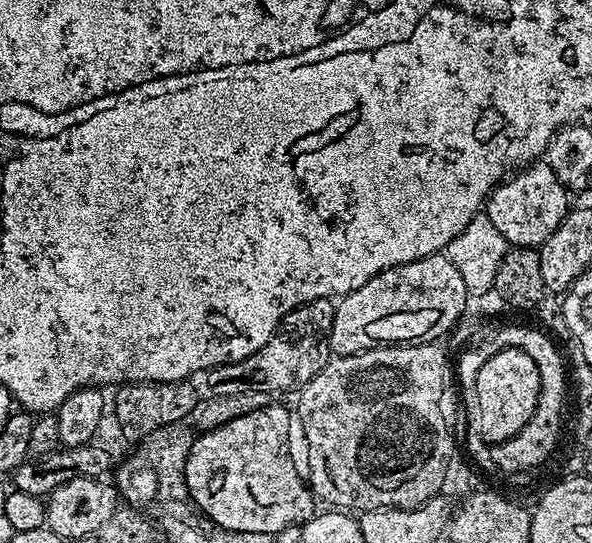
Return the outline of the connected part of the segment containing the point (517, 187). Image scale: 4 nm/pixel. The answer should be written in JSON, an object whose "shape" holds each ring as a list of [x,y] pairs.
{"shape":[[[537,160],[531,166],[523,167],[504,179],[493,190],[486,203],[486,213],[491,223],[508,242],[509,247],[531,246],[538,248],[562,224],[568,214],[570,203],[569,191],[560,183],[558,176],[548,167],[547,161]]]}

